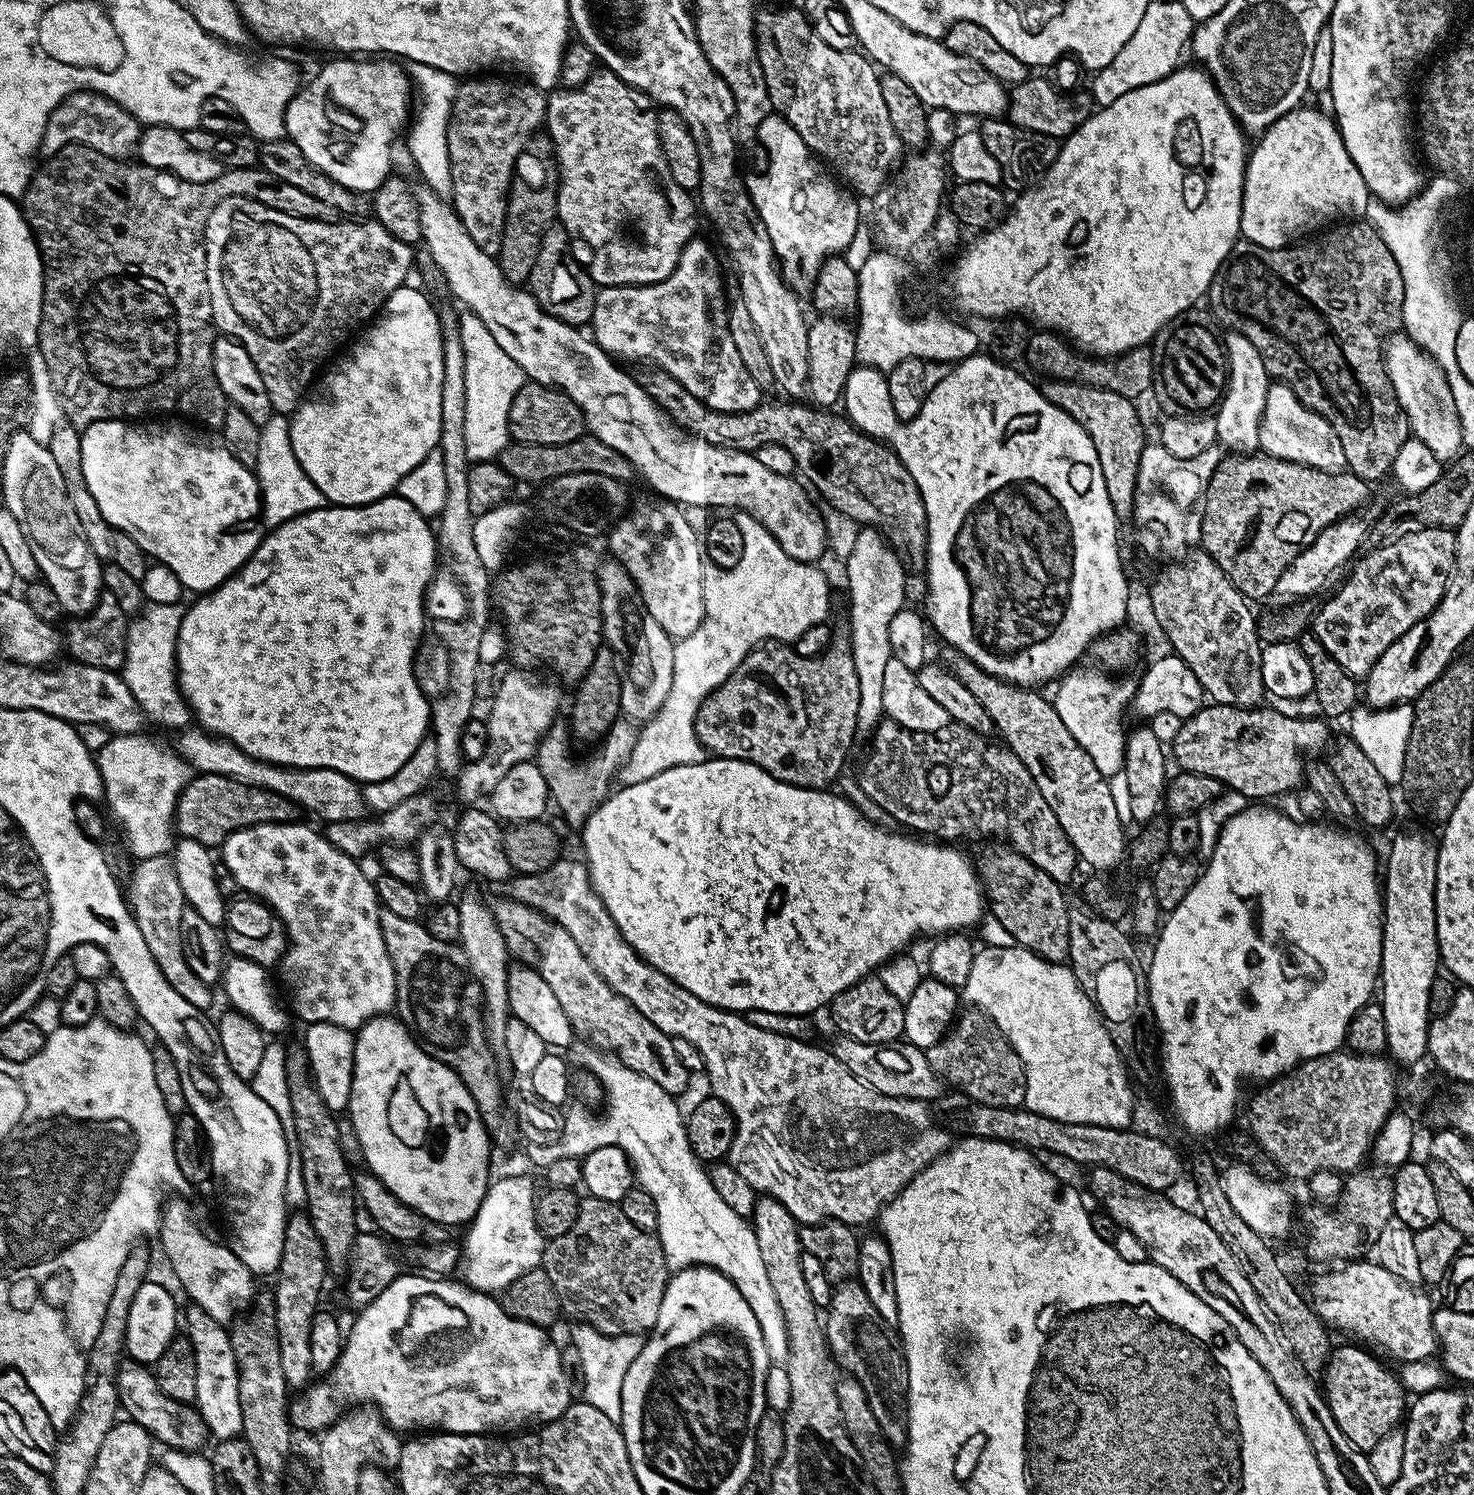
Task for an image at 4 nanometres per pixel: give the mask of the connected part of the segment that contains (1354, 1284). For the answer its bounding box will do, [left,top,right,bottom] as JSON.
[1312,1260,1438,1364]

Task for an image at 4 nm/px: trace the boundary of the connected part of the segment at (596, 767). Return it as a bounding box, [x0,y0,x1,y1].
[534,722,637,826]

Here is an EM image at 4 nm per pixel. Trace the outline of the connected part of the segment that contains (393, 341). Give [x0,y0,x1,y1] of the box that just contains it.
[286,286,444,505]

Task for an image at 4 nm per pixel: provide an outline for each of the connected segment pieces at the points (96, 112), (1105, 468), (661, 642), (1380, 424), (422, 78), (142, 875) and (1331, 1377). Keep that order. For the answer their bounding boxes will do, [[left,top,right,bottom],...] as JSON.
[[40,92,142,158],[1042,378,1146,517],[598,560,674,722],[1207,222,1410,482],[408,63,457,198],[126,854,213,1010],[1322,1343,1406,1453]]

